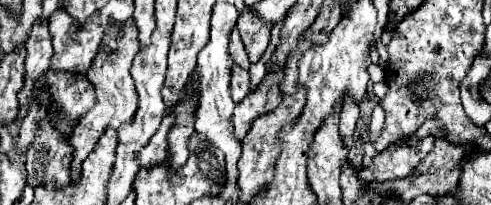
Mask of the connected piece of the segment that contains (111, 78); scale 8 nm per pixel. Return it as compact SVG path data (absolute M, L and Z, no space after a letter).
M134 21L126 23L126 33L124 35L118 33L118 27L112 27L112 29L106 31L106 35L102 39L100 51L98 51L92 67L88 69L88 81L92 81L92 85L96 89L98 103L90 113L86 113L80 119L80 125L74 129L74 133L70 137L70 145L74 147L72 163L70 163L70 179L72 179L72 183L76 179L80 179L82 161L88 157L90 151L94 151L100 135L104 135L104 131L108 127L120 129L124 123L132 123L132 115L136 115L138 95L136 95L136 89L134 89L134 83L132 83L130 65L132 65L134 55L138 53L138 47L140 47L140 43L138 43L138 31L136 31Z

